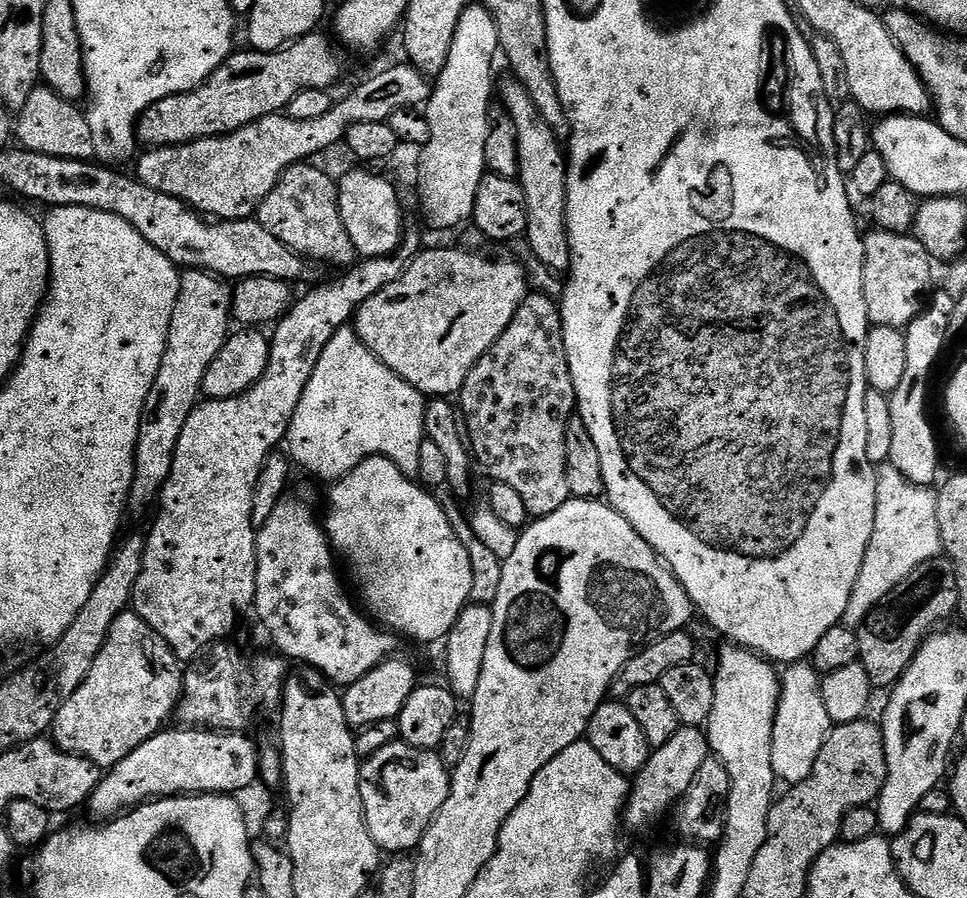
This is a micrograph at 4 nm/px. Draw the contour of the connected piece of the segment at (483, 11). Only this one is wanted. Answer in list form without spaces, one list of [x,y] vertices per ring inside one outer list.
[[[469,3],[458,18],[450,58],[431,85],[426,115],[430,138],[419,149],[420,165],[416,168],[416,192],[420,195],[420,212],[436,232],[448,232],[459,224],[468,224],[474,214],[474,198],[486,175],[486,134],[488,118],[494,107],[492,63],[500,52],[498,26],[483,3]]]

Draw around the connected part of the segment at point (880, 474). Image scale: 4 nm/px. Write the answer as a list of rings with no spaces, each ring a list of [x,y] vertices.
[[[889,462],[879,465],[876,474],[876,513],[874,534],[870,546],[866,546],[866,558],[862,558],[862,570],[850,602],[846,606],[843,623],[857,629],[872,611],[884,603],[886,594],[894,590],[922,562],[930,562],[941,555],[944,543],[938,530],[937,493],[923,484],[912,484]]]

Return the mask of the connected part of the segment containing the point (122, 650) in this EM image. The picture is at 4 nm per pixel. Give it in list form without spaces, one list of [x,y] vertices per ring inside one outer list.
[[[134,611],[123,612],[114,618],[114,626],[110,626],[110,634],[106,634],[106,642],[102,646],[102,654],[94,658],[94,666],[90,666],[90,674],[86,674],[86,682],[70,694],[70,698],[58,710],[50,729],[51,739],[62,750],[70,754],[78,754],[90,758],[102,770],[107,770],[126,754],[138,750],[146,738],[156,735],[173,719],[180,695],[184,689],[185,669],[182,661],[176,657],[172,647]]]

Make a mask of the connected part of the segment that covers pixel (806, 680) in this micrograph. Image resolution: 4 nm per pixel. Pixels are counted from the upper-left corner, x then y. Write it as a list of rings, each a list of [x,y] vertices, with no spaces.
[[[809,661],[787,665],[780,677],[780,700],[775,714],[774,734],[771,736],[771,765],[776,778],[783,785],[791,786],[810,776],[834,725],[823,705],[822,677]]]

